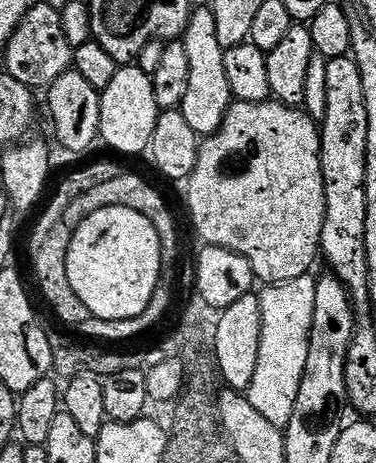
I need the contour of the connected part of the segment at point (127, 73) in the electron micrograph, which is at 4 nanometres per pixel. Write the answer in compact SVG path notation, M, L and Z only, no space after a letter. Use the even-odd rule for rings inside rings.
M137 63L119 65L116 75L112 75L108 87L98 94L100 99L100 123L98 137L106 145L111 145L118 153L138 153L149 146L152 127L156 127L159 107L152 96L152 79L149 73L140 71Z

